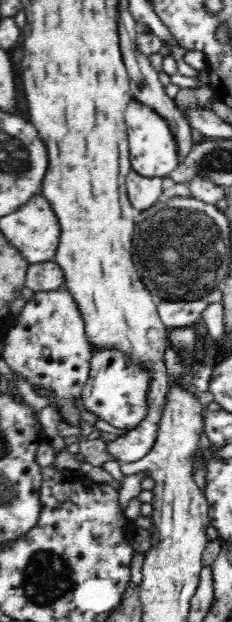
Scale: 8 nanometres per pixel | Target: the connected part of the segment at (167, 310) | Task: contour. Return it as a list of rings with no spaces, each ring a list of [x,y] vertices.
[[[205,300],[193,302],[159,301],[159,314],[168,328],[191,326],[201,318],[201,314],[207,310],[207,305],[208,303]]]

